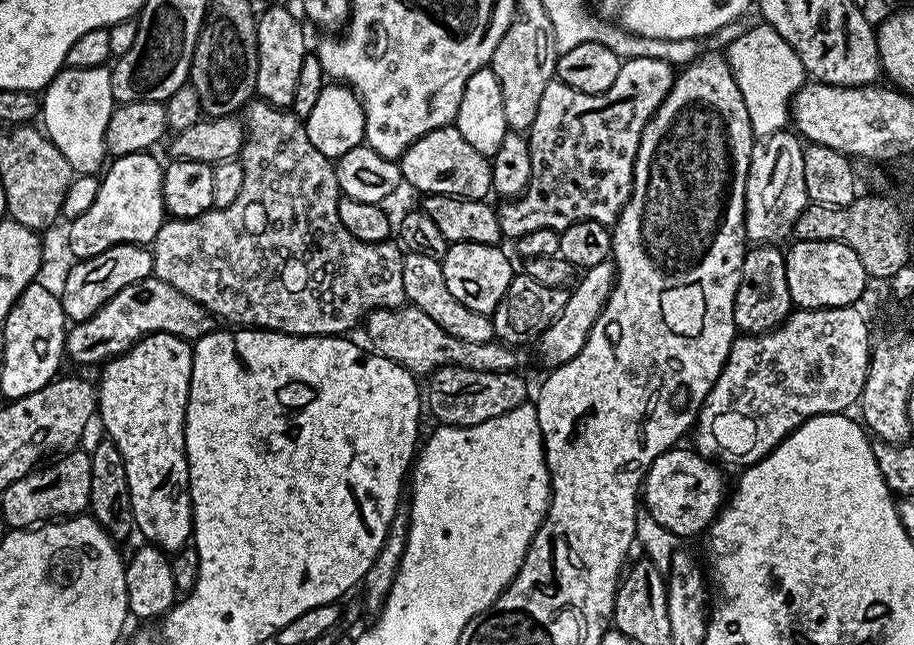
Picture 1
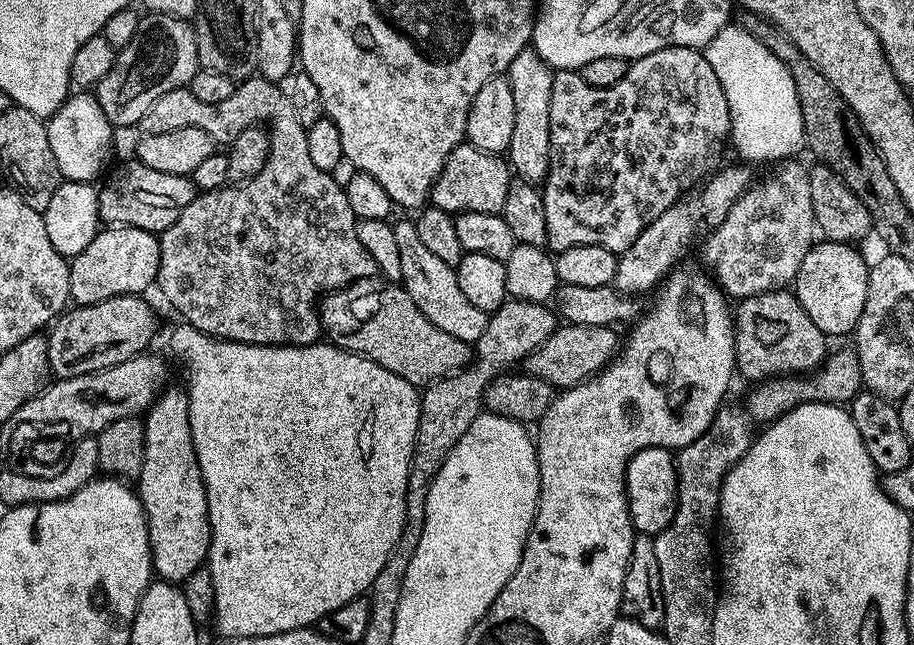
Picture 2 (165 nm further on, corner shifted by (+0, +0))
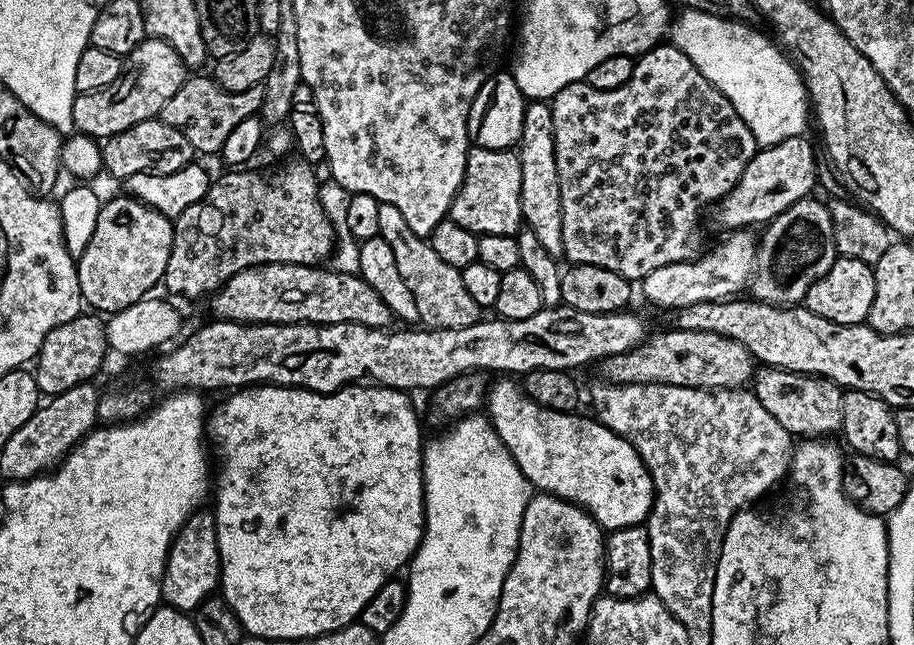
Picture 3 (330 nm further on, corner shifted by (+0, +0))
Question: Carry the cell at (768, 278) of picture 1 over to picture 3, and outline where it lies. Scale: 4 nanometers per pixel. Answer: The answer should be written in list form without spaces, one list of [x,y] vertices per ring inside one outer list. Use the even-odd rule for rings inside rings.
[[[764,366],[755,373],[754,391],[758,402],[762,402],[768,413],[774,414],[774,418],[778,418],[779,424],[793,437],[828,438],[831,432],[839,433],[842,429],[840,407],[844,392],[825,376],[807,376],[801,372]]]

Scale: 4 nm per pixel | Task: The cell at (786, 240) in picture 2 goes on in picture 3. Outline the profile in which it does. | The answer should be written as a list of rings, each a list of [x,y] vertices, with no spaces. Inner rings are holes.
[[[748,230],[733,231],[725,235],[728,237],[713,252],[705,251],[695,260],[683,260],[677,264],[658,266],[658,270],[650,270],[650,274],[646,274],[642,281],[645,298],[662,308],[679,310],[698,302],[727,300],[743,293],[740,291],[749,287],[752,273],[756,270],[758,240],[752,234]]]

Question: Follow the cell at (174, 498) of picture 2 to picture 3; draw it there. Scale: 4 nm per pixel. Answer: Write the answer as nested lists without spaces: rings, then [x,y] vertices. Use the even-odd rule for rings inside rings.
[[[204,511],[193,512],[172,539],[160,587],[160,599],[167,607],[177,608],[178,611],[189,614],[195,613],[197,606],[220,588],[216,517],[211,511]]]

